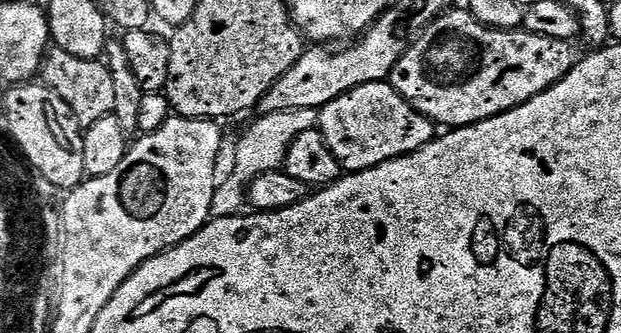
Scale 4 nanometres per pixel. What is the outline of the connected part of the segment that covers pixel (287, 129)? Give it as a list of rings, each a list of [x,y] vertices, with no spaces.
[[[290,110],[289,112],[273,112],[256,117],[256,122],[243,134],[239,147],[235,150],[235,167],[231,170],[227,182],[220,181],[215,188],[211,218],[234,218],[244,209],[249,187],[255,179],[265,172],[280,169],[297,136],[301,132],[309,132],[319,125],[318,110]]]

